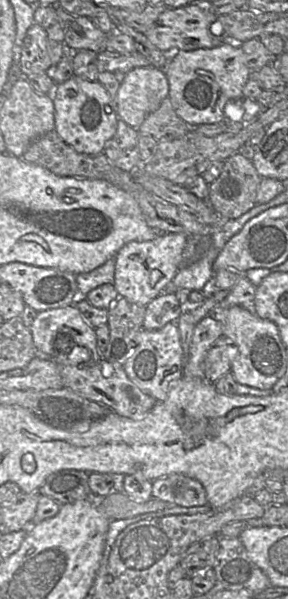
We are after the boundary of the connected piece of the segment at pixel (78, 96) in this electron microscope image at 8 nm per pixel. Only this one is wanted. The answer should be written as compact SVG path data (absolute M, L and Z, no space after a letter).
M73 75L69 80L56 84L52 92L55 116L55 131L65 143L79 153L97 155L114 136L118 116L116 103L106 89L96 80L89 81Z

